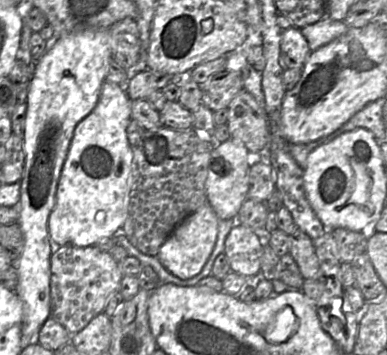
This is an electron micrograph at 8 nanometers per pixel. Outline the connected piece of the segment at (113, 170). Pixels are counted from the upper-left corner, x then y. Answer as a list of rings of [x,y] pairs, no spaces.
[[[105,81],[95,108],[73,133],[59,178],[48,232],[56,246],[87,247],[122,232],[132,186],[132,147],[127,137],[131,100],[125,86]]]

